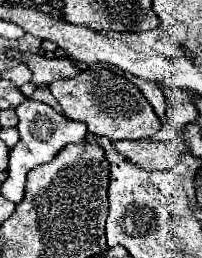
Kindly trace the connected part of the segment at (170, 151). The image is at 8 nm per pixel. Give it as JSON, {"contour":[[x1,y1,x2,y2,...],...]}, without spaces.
{"contour":[[151,139,145,141,117,141,113,147,125,157,127,161,133,161,139,169,145,171,163,171,171,169,177,161,179,155,183,153,183,145,173,145,173,143,157,143]]}

